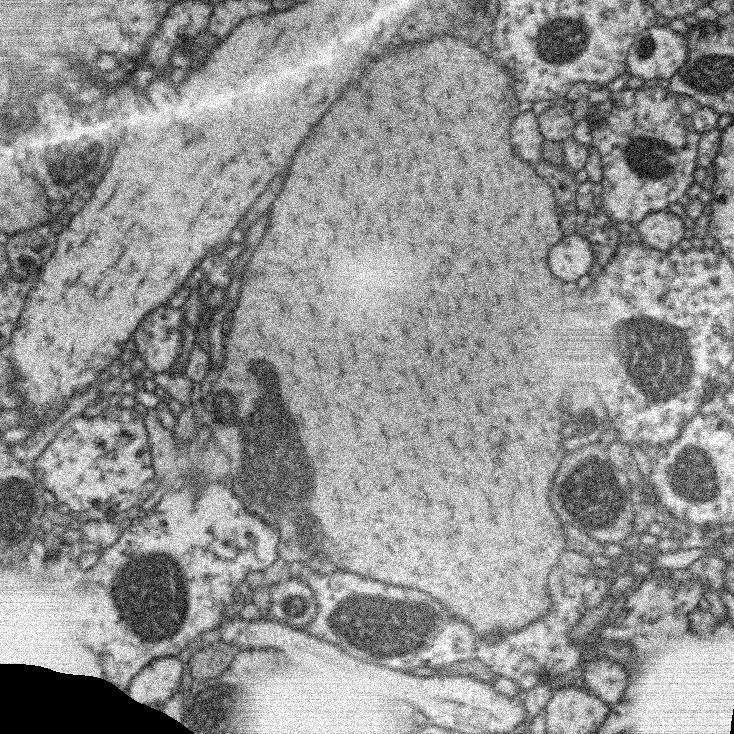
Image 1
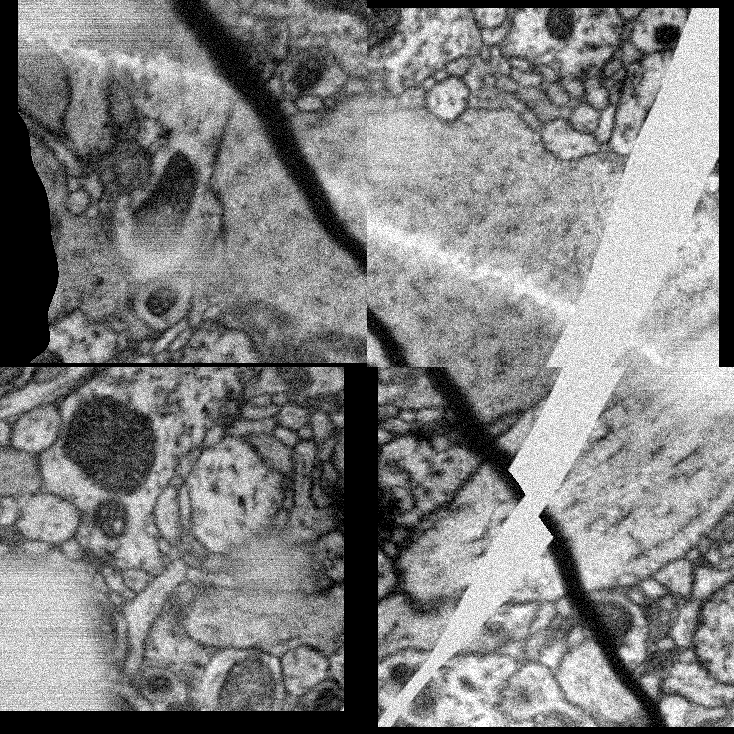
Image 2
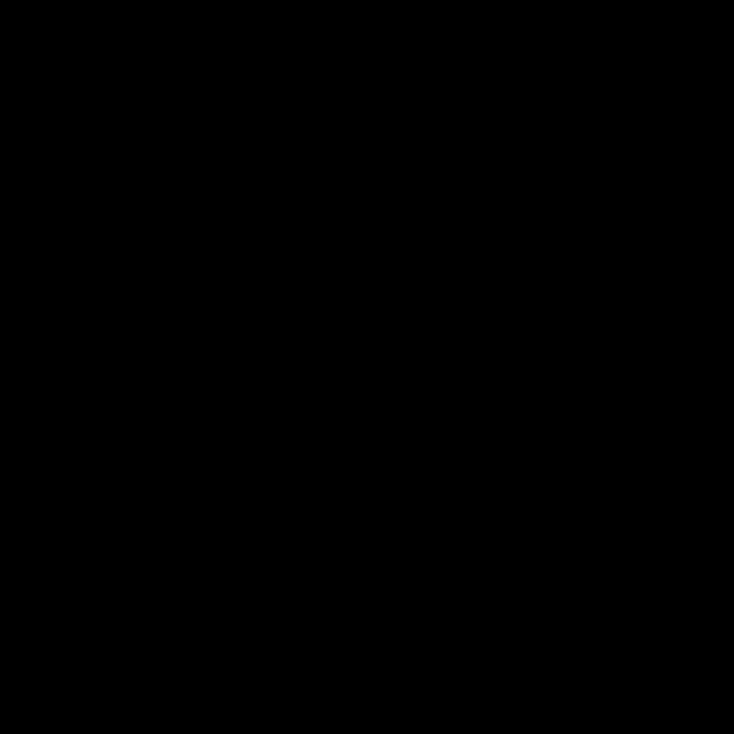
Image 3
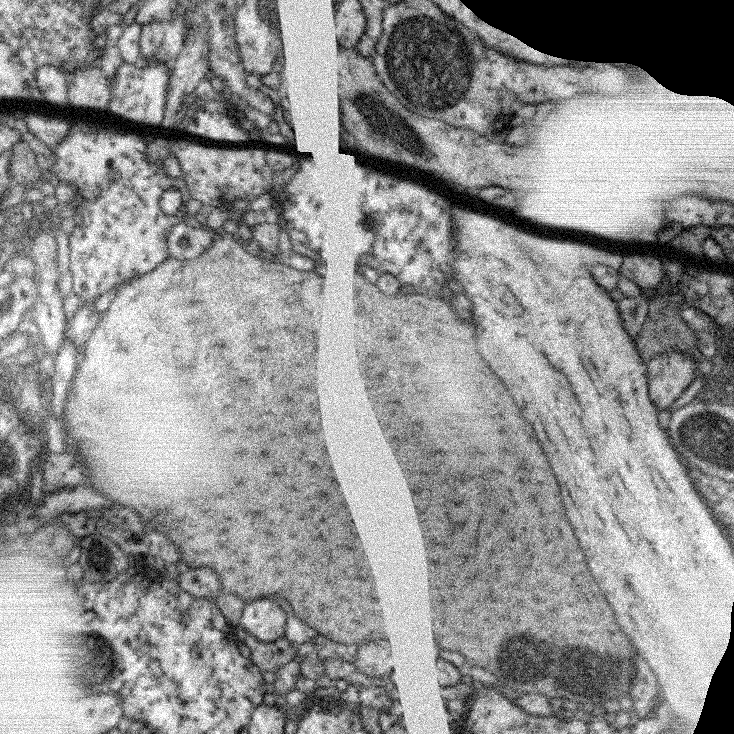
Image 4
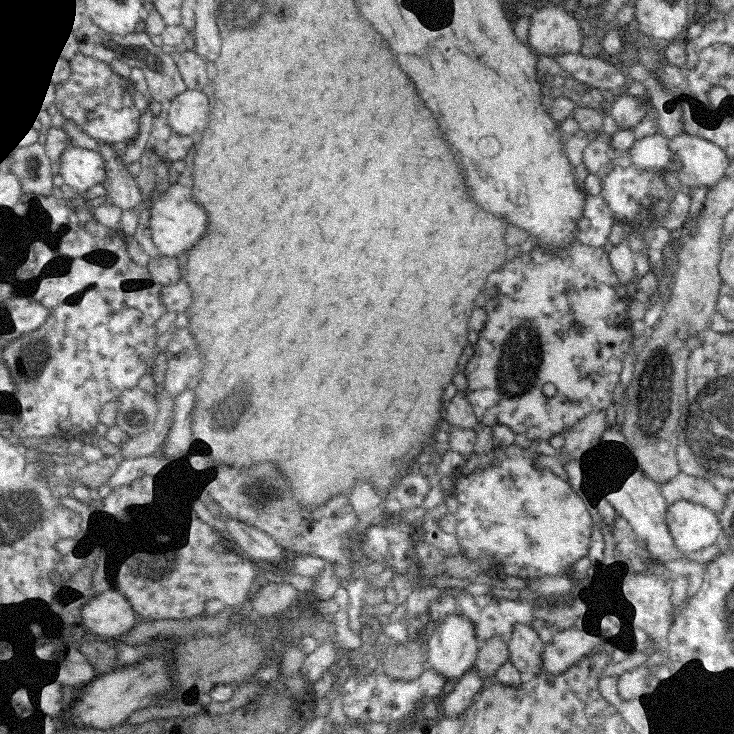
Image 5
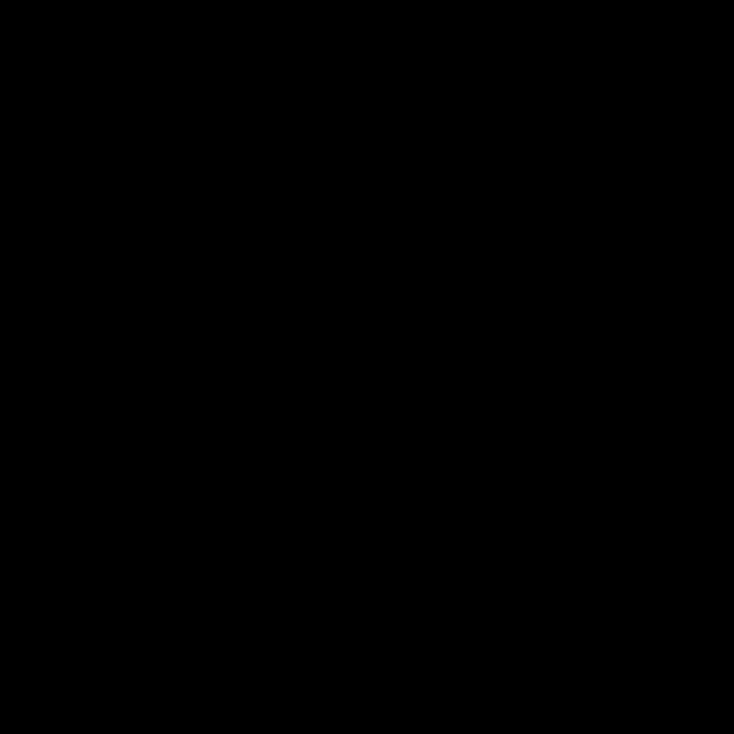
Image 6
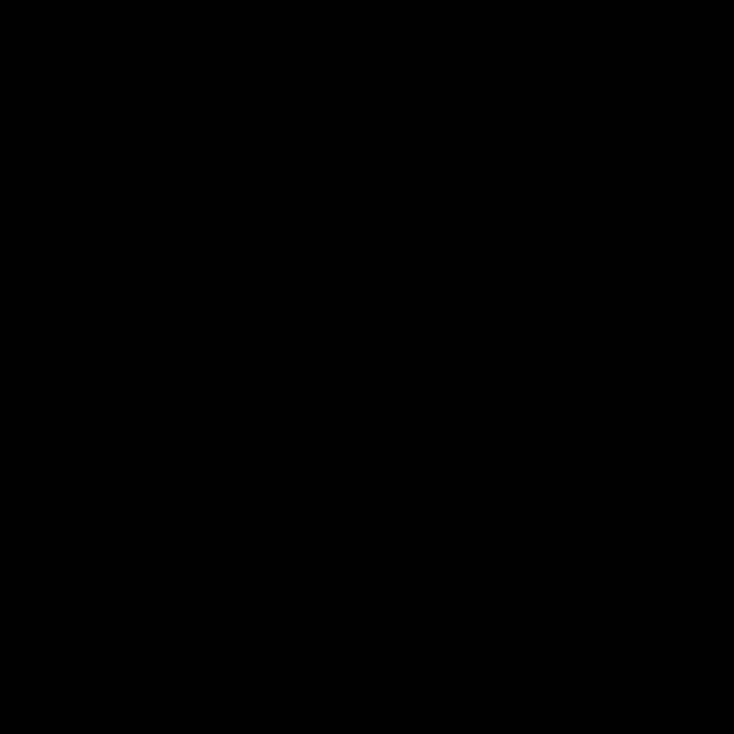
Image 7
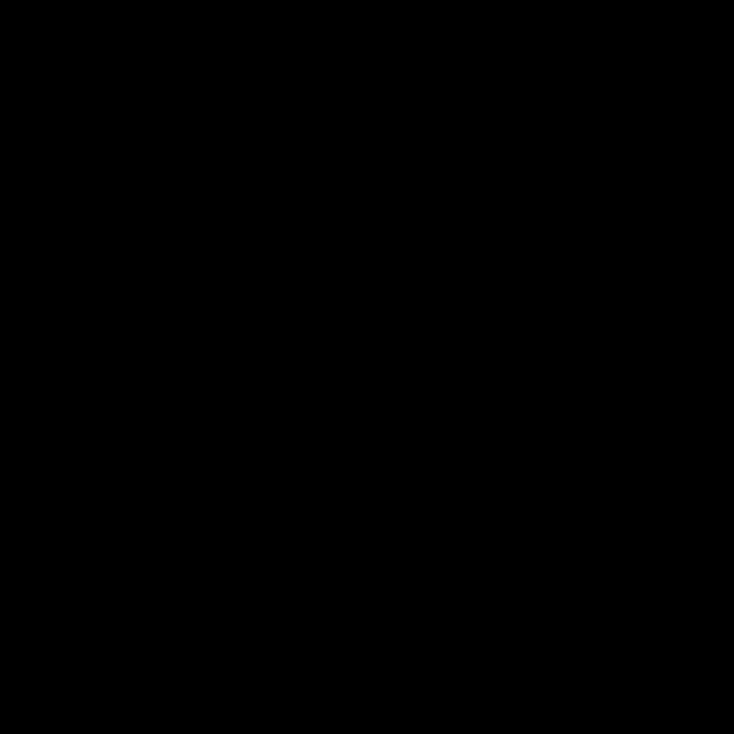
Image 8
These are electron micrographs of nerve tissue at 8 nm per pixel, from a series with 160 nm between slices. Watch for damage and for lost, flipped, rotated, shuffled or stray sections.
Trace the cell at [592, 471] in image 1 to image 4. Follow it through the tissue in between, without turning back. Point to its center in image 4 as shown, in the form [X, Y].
[53, 542]

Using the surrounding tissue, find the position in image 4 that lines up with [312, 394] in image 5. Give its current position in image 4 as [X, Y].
[211, 398]

